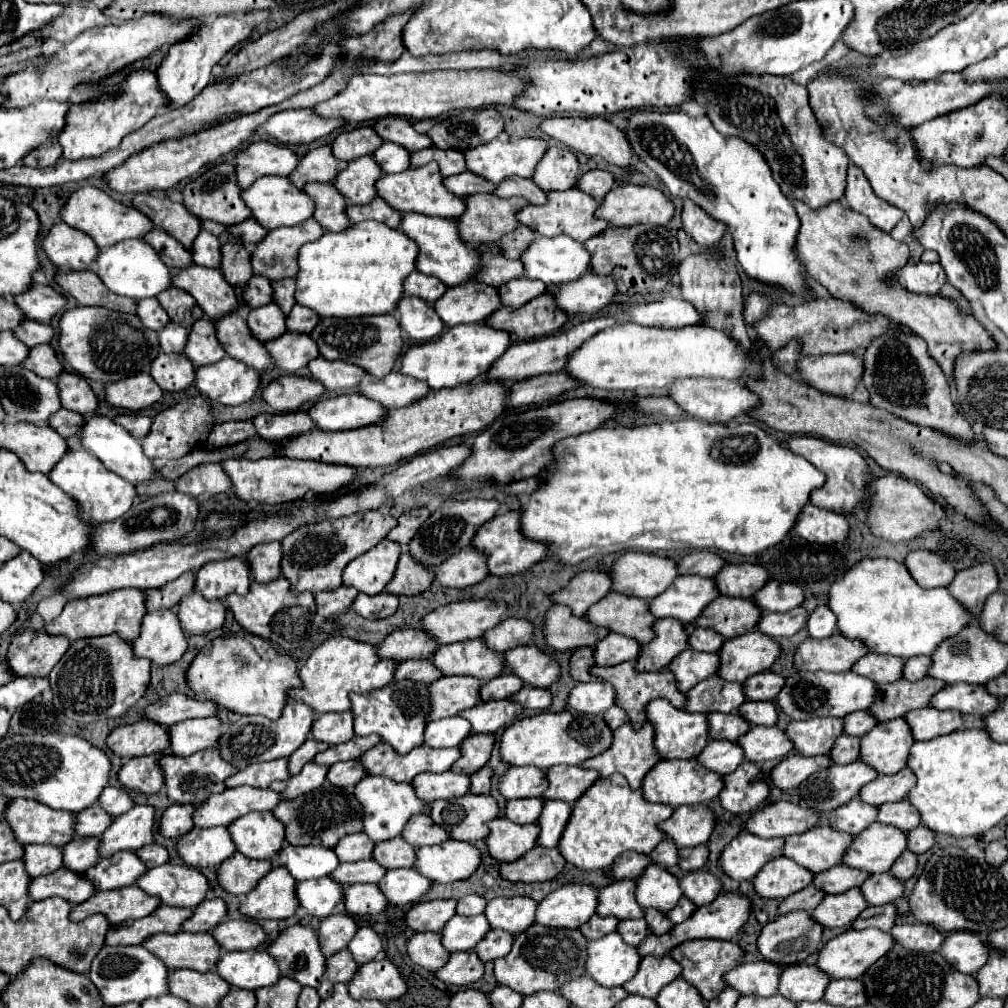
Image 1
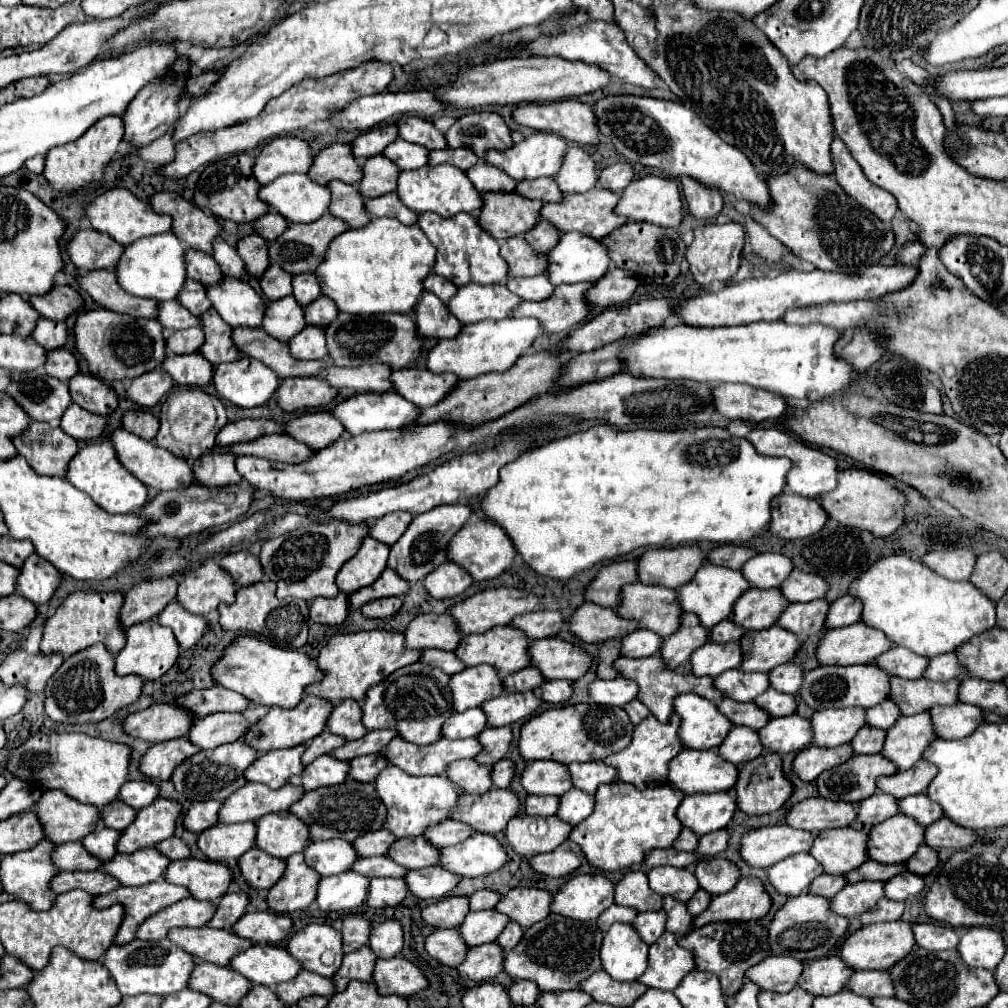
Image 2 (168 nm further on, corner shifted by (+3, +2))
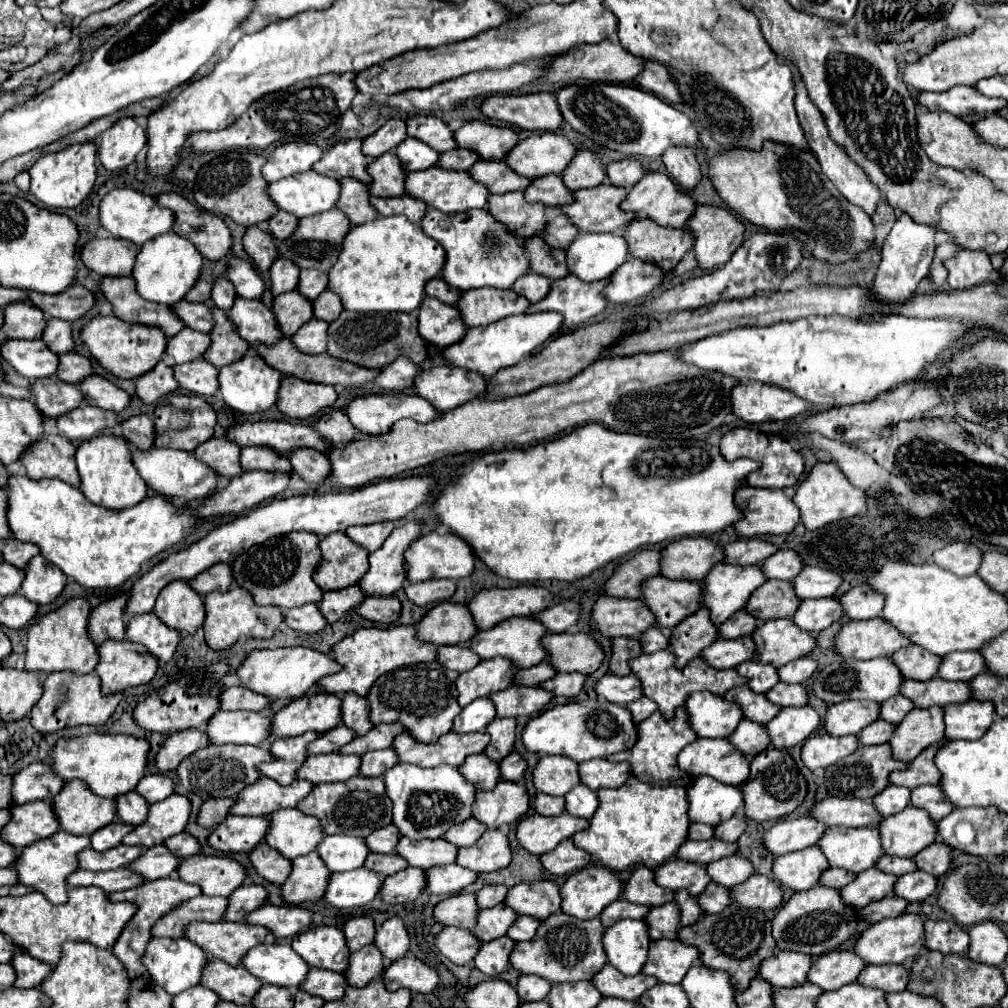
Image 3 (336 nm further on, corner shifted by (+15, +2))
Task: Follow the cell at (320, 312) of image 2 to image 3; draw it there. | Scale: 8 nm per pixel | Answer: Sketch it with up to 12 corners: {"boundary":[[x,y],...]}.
{"boundary":[[330,289],[314,299],[314,317],[326,323],[342,313],[342,301]]}

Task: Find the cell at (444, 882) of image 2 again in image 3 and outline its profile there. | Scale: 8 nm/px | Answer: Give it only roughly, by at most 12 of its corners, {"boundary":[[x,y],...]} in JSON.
{"boundary":[[458,863],[428,869],[426,891],[456,895],[476,871]]}

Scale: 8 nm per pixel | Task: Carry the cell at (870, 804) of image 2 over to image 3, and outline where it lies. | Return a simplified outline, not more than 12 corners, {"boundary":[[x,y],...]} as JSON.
{"boundary":[[890,785],[872,801],[884,817],[910,805],[910,789]]}

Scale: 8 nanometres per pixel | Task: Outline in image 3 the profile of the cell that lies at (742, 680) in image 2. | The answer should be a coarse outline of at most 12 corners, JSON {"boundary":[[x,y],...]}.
{"boundary":[[746,661],[738,671],[748,687],[766,693],[780,681],[778,667]]}

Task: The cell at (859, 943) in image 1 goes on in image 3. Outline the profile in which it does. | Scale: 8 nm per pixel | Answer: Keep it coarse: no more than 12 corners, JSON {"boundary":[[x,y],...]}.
{"boundary":[[904,913],[860,933],[864,961],[910,963],[924,949],[924,919]]}

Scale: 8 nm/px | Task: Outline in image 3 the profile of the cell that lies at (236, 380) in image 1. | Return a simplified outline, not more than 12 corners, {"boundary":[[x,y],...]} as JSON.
{"boundary":[[260,355],[220,369],[232,409],[258,413],[278,401],[282,373]]}

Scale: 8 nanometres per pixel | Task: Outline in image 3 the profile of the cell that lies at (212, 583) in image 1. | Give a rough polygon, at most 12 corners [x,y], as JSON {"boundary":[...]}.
{"boundary":[[188,583],[160,591],[154,613],[182,635],[204,623],[204,601]]}

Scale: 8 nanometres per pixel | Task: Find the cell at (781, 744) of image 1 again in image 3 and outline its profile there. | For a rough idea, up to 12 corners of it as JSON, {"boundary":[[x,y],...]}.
{"boundary":[[784,707],[766,725],[774,747],[794,747],[820,725],[814,707]]}

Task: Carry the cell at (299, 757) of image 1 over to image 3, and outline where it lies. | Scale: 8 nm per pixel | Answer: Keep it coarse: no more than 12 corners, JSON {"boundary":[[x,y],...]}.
{"boundary":[[346,725],[324,733],[312,745],[310,755],[332,753],[356,737]]}

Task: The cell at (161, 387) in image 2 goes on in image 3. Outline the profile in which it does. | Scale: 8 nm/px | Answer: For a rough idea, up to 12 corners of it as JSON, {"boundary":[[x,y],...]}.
{"boundary":[[164,361],[136,379],[136,395],[156,403],[180,385]]}

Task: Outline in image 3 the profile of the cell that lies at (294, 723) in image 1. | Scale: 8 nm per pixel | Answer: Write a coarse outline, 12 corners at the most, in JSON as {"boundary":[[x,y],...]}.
{"boundary":[[302,697],[280,709],[278,737],[326,733],[342,723],[342,699]]}

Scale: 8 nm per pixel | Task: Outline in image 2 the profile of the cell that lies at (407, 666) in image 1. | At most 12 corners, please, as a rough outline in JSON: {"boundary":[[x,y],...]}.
{"boundary":[[426,649],[422,665],[438,667],[448,675],[464,669],[454,653]]}

